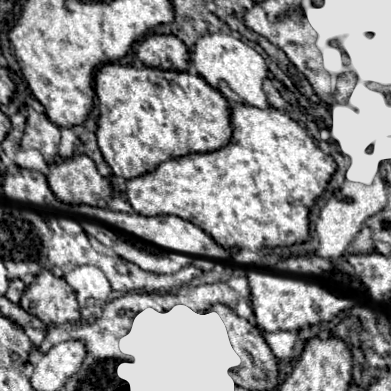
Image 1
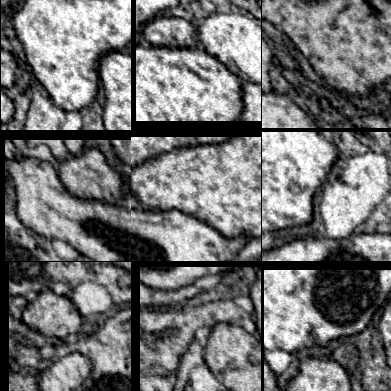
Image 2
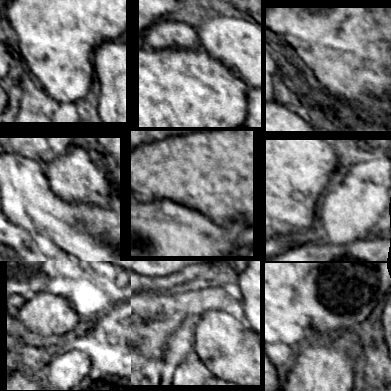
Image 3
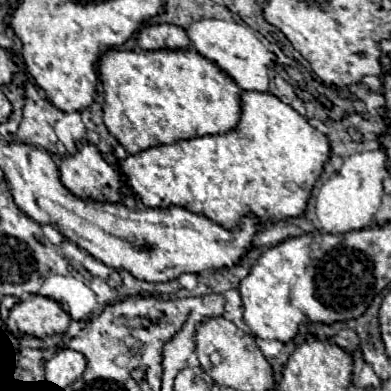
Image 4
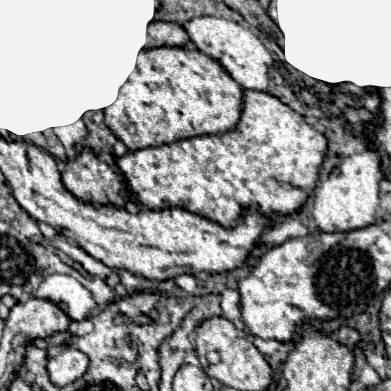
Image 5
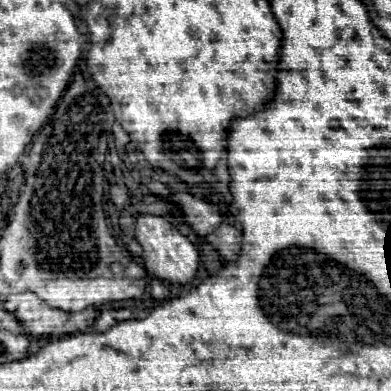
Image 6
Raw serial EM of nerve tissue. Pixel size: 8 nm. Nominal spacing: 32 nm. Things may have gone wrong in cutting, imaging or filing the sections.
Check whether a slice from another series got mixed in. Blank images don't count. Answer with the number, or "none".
6

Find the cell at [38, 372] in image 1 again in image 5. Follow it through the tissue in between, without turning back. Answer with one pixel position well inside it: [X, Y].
[72, 364]

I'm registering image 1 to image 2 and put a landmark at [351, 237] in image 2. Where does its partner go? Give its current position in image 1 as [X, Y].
[344, 255]

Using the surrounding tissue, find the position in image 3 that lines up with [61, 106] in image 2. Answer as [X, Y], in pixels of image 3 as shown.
[55, 98]

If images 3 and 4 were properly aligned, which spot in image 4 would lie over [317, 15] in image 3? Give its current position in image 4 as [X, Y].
[313, 8]

